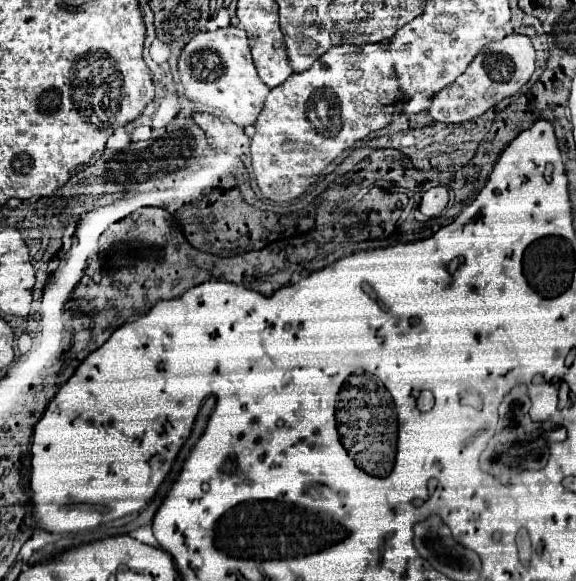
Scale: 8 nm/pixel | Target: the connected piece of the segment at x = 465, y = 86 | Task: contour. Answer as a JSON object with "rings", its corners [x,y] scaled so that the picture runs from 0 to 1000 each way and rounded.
{"rings":[[[891,55],[877,69],[835,83],[828,100],[814,110],[814,117],[790,141],[783,141],[780,148],[773,148],[766,158],[755,162],[745,196],[759,210],[776,213],[800,213],[818,203],[828,203],[842,196],[849,186],[863,182],[873,169],[901,158],[925,124],[929,124],[929,86],[922,79],[922,69],[908,59]]]}

